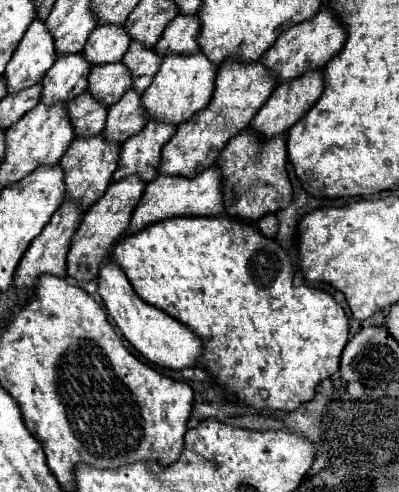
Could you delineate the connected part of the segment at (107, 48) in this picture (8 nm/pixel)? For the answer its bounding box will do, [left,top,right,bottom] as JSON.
[84,24,130,64]

